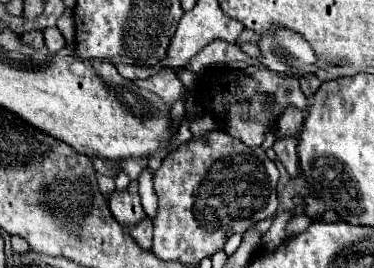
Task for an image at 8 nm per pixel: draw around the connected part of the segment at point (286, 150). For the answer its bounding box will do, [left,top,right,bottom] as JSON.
[272,137,300,177]

